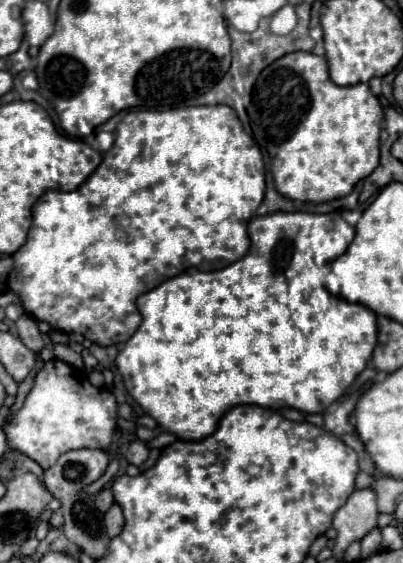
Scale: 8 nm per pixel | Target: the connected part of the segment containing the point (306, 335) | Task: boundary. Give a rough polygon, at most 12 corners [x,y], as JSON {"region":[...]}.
{"region":[[340,213],[140,295],[116,357],[184,441],[236,405],[322,413],[376,315],[324,287]]}

